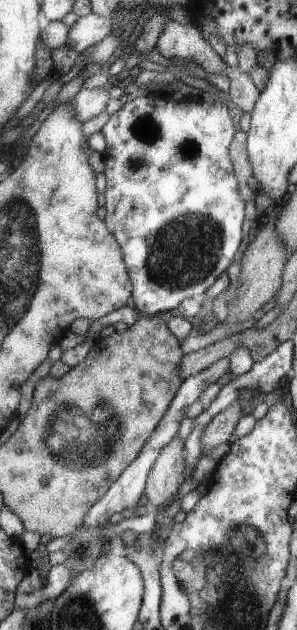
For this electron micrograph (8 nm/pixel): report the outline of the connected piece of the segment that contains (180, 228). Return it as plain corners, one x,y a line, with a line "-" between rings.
153,94
151,96
137,96
133,100
123,103
121,107
110,114
108,120
100,128
105,142
104,155
104,200
106,210
104,222
107,230
117,239
122,249
122,258
129,270
130,281
134,285
131,293
131,306
138,314
146,317
157,316
161,313
169,313
181,302
190,299
191,296
201,295
205,292
215,278
225,270
233,260
233,254
237,248
241,248
241,222
243,222
243,200
237,194
237,179
233,176
233,165
228,155
228,146
233,138
233,120
227,112
227,104
212,102
211,100
189,101
173,100
169,94

